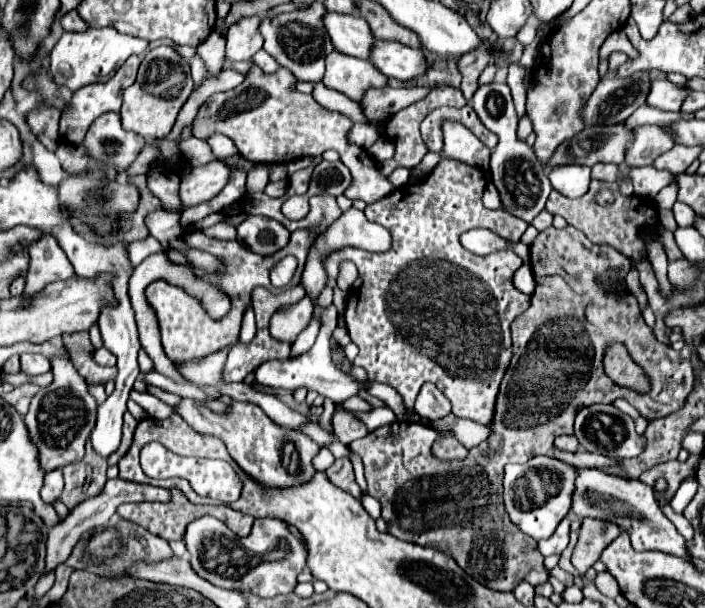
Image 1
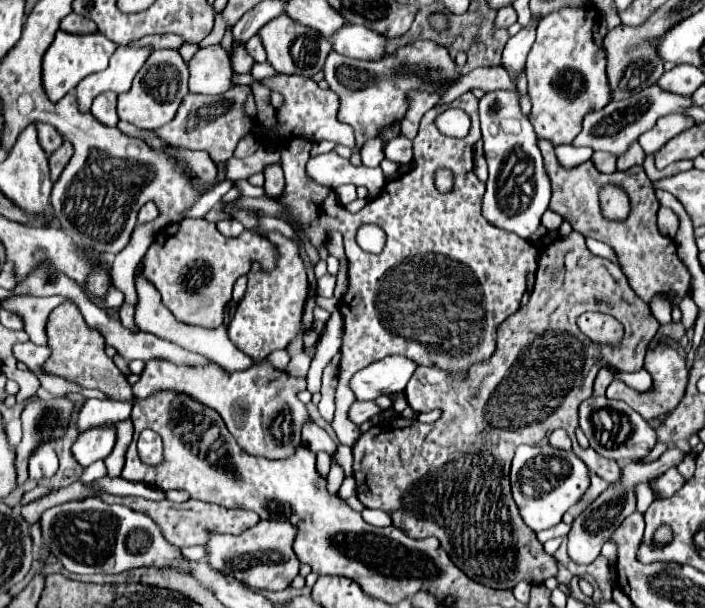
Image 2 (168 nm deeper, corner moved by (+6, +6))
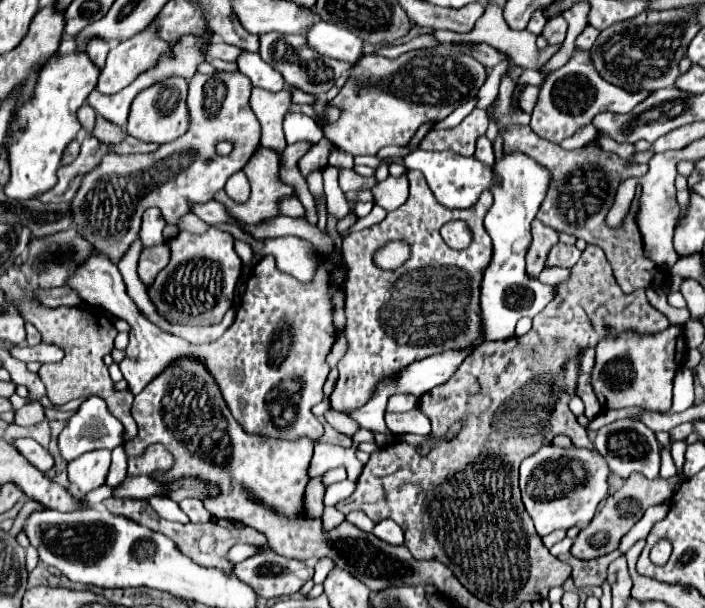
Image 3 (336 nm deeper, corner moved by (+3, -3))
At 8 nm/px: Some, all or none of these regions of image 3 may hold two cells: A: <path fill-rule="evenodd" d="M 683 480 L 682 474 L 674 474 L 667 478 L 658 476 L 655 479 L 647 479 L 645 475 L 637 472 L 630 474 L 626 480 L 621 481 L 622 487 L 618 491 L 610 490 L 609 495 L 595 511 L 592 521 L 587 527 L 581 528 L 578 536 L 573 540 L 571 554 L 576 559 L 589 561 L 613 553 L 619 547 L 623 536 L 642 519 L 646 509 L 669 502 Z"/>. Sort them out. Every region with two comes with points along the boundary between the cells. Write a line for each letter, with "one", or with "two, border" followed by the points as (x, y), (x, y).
A: one

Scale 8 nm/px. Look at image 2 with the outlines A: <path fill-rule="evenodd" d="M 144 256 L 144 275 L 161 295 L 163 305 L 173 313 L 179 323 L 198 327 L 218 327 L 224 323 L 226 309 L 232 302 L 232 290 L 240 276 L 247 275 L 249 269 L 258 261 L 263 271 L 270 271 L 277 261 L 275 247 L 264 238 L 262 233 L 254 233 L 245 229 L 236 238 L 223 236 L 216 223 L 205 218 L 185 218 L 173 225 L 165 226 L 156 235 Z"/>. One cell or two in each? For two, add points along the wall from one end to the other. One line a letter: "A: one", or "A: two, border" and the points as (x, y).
A: one

